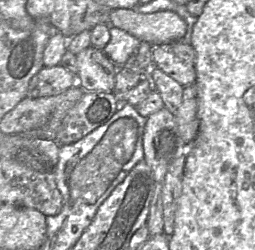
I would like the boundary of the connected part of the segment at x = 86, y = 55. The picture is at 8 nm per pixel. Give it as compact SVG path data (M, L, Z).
M87 47L76 55L76 59L76 85L89 92L113 92L118 67L102 50Z

